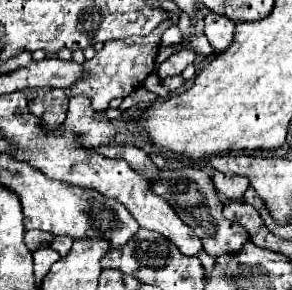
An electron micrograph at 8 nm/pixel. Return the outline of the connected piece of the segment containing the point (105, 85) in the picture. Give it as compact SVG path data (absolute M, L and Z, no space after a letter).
M168 18L168 20L164 20L148 36L126 38L126 40L104 44L104 48L92 60L86 60L84 62L82 78L74 86L70 86L66 92L70 96L74 96L74 94L86 94L92 100L94 110L106 110L112 98L126 98L128 96L128 90L138 88L146 80L146 76L154 70L154 58L156 58L156 54L160 50L160 36L172 24L174 22Z

